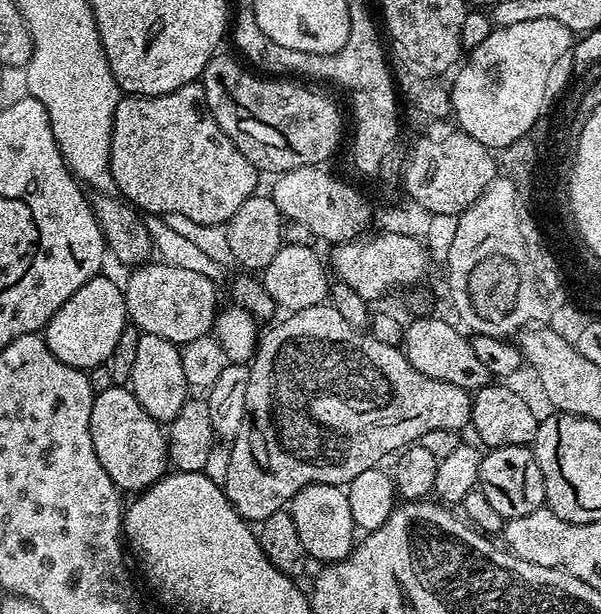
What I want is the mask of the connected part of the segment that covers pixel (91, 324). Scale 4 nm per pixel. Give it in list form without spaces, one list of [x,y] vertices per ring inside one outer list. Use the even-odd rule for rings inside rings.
[[[107,274],[94,276],[50,317],[48,326],[42,334],[44,344],[62,361],[71,367],[87,369],[107,363],[114,353],[114,345],[118,345],[118,336],[122,329],[129,326],[128,310],[124,304],[124,292],[121,284],[107,279]]]

